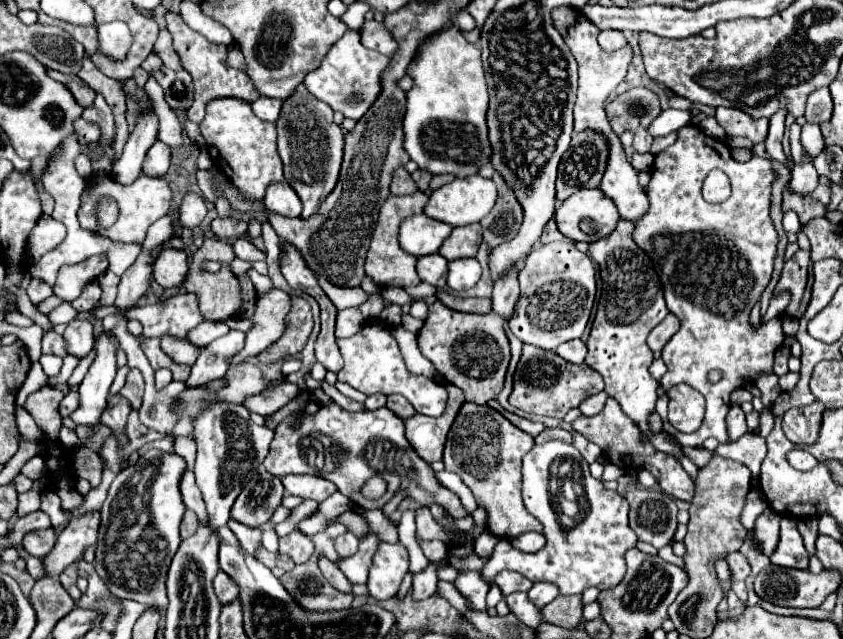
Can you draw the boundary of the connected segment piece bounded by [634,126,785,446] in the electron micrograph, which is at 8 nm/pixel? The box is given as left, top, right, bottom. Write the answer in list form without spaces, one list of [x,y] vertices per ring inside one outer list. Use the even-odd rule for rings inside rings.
[[[682,126],[678,130],[678,140],[670,148],[662,150],[654,160],[652,180],[646,188],[650,210],[636,222],[634,242],[652,258],[664,286],[668,310],[676,314],[682,322],[678,334],[662,350],[662,360],[668,366],[668,372],[662,376],[660,384],[664,386],[664,390],[670,390],[674,384],[684,382],[688,386],[694,386],[706,398],[704,422],[692,434],[682,434],[668,422],[668,396],[664,394],[658,398],[656,412],[662,418],[662,426],[666,432],[674,434],[682,442],[682,446],[702,446],[702,442],[710,436],[718,438],[720,442],[728,442],[724,418],[728,412],[730,394],[738,388],[744,388],[746,384],[754,384],[760,372],[773,372],[774,352],[784,342],[780,318],[759,324],[758,328],[750,328],[748,322],[750,310],[760,300],[774,270],[778,232],[770,222],[770,198],[772,182],[776,178],[778,174],[774,172],[770,160],[752,156],[748,162],[740,164],[732,158],[730,148],[722,140],[706,136],[698,126]],[[714,168],[722,168],[732,182],[732,194],[722,204],[708,204],[700,192],[704,178]],[[712,370],[722,372],[722,378],[716,384],[708,382],[708,374]]]

